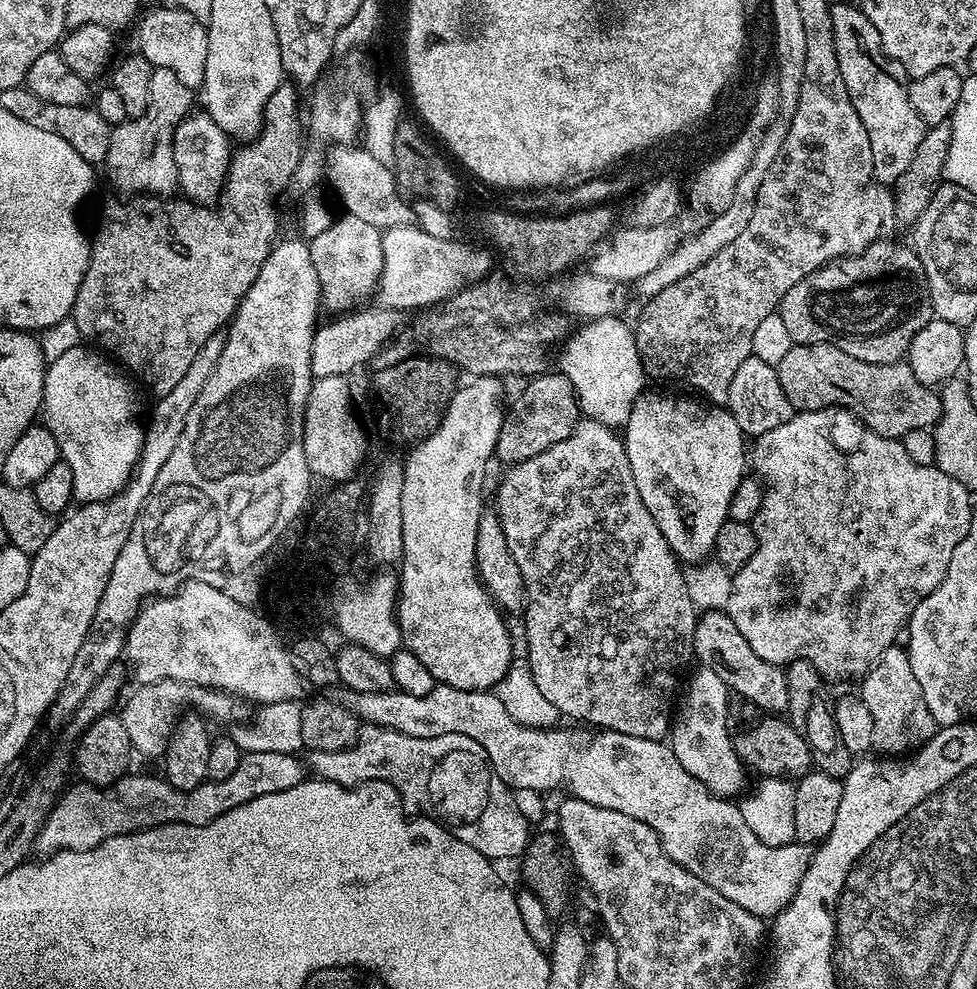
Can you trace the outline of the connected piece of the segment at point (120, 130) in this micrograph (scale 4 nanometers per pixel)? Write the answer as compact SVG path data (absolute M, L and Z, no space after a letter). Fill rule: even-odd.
M153 68L152 77L150 78L150 102L146 106L146 110L141 116L133 116L131 118L125 119L123 122L125 124L116 124L112 129L110 134L110 150L106 154L104 159L103 167L108 168L108 180L117 188L120 192L128 192L127 194L147 194L149 196L172 196L173 193L177 191L179 176L178 168L174 162L174 134L175 128L188 117L189 113L193 111L194 106L192 106L192 96L194 96L193 89L186 86L186 82L182 82L181 78L178 78L178 74L174 74L174 70L169 68Z

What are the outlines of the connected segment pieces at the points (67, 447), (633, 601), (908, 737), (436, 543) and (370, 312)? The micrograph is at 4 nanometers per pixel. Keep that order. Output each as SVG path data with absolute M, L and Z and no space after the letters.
M88 346L66 350L62 358L47 365L42 420L57 440L59 459L68 464L70 474L74 474L72 495L80 504L98 504L118 495L128 485L132 472L140 462L145 425L136 421L140 416L140 400L136 397L135 387L137 385L107 355Z
M584 418L579 421L572 436L550 446L540 454L534 454L529 460L513 463L507 470L509 472L505 474L504 481L496 492L494 511L500 520L502 534L506 534L506 546L510 546L510 554L514 554L518 570L522 570L526 597L522 619L524 636L528 639L526 659L534 674L534 686L553 706L558 706L561 717L585 720L586 723L593 724L593 729L596 730L663 741L669 735L670 721L674 715L674 701L682 684L680 671L694 660L692 647L698 610L690 602L690 594L684 581L685 569L681 561L677 560L676 555L670 550L662 530L658 530L658 522L650 518L650 510L646 510L642 494L638 494L634 470L630 470L630 458L624 449L623 439L608 426Z
M893 646L885 650L861 684L864 685L858 689L858 695L870 709L870 718L874 718L872 747L877 753L888 758L903 757L919 750L938 731L936 719L926 710L922 686L918 686L918 678L914 678L907 647Z
M474 376L467 382L461 383L453 400L450 401L447 412L441 425L434 434L430 434L425 440L421 440L411 450L412 453L403 457L405 481L402 485L402 546L404 555L398 570L398 599L396 602L396 620L400 623L401 638L403 647L409 648L434 674L434 678L441 684L448 684L450 687L458 687L466 691L485 691L495 689L496 683L507 674L508 668L512 665L514 653L512 653L512 636L504 625L505 617L501 609L497 607L491 596L489 596L484 585L481 584L479 576L476 575L476 543L478 542L478 522L485 511L484 505L484 475L488 472L488 463L493 462L496 453L496 443L499 440L499 431L502 430L505 418L505 409L500 409L500 399L504 396L505 382L500 376Z
M377 306L378 308L374 309L368 307L345 313L334 318L334 321L317 327L311 346L311 370L315 379L328 376L345 377L357 366L367 365L374 354L389 342L392 327L400 318L399 313L385 306Z

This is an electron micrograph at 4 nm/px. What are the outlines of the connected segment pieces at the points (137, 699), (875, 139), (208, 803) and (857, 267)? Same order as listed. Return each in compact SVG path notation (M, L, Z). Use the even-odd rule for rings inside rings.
M156 681L149 684L141 684L136 688L137 692L123 701L118 715L122 726L126 726L126 738L130 738L133 753L144 756L163 757L164 751L172 737L172 731L176 729L176 721L185 715L184 704L193 704L193 709L199 710L205 717L213 716L222 723L234 726L238 719L246 712L245 701L228 692L212 691L200 685L183 684L180 681ZM124 706L124 709L122 709ZM246 707L246 708L245 708ZM201 708L201 709L200 709Z
M836 4L830 7L830 20L834 26L834 48L838 50L838 70L842 70L842 82L846 82L846 90L854 102L854 110L858 110L858 118L862 118L862 126L866 126L866 134L870 134L870 154L874 154L874 176L881 185L892 186L910 166L910 158L914 158L914 150L918 150L918 142L922 142L926 125L910 106L908 97L909 74L894 58L884 52L880 44L878 30L874 30L874 22L866 18L859 6L853 4Z
M245 752L234 774L221 780L207 779L189 792L170 786L170 782L159 775L132 775L125 774L121 780L105 788L97 788L87 782L76 782L76 785L66 787L37 836L35 851L40 854L81 852L98 846L103 840L144 832L147 828L167 824L206 826L214 822L214 818L222 818L222 814L242 806L242 802L298 786L306 779L306 764L296 754Z
M887 238L875 240L859 256L833 260L802 282L790 286L780 299L778 314L786 330L790 330L793 344L836 344L838 350L846 350L846 354L854 354L854 358L862 358L862 362L901 363L908 355L914 336L934 318L922 262L915 250L905 244L895 244Z

